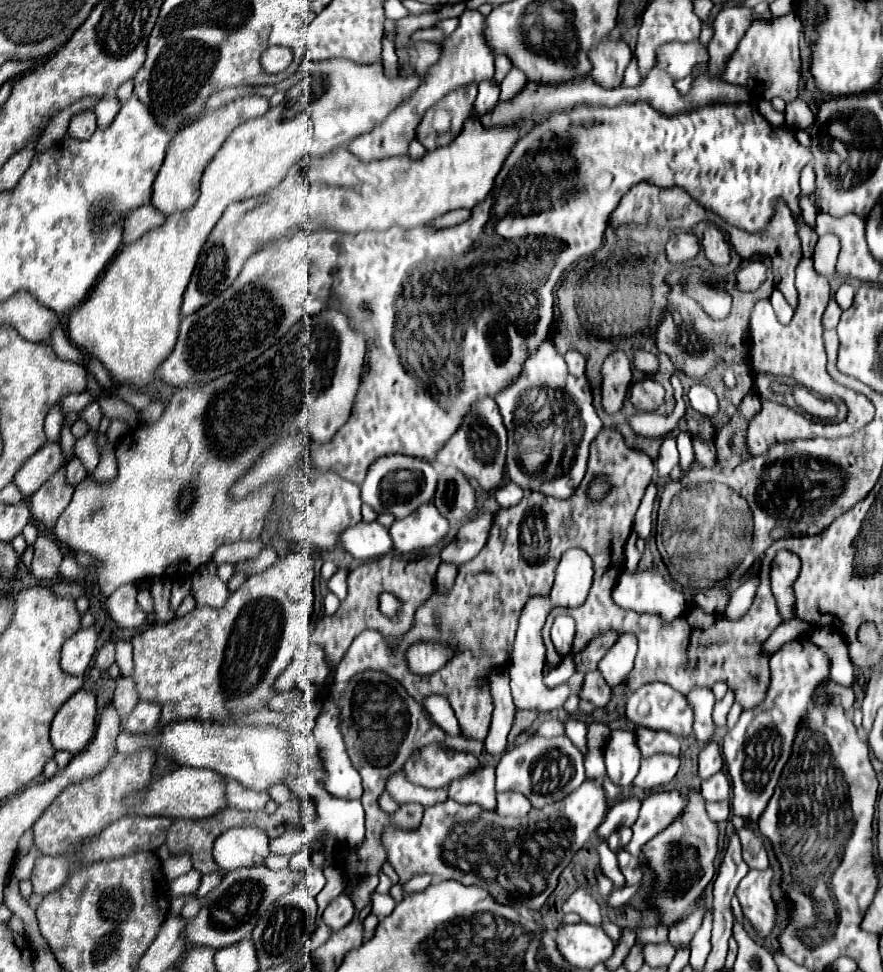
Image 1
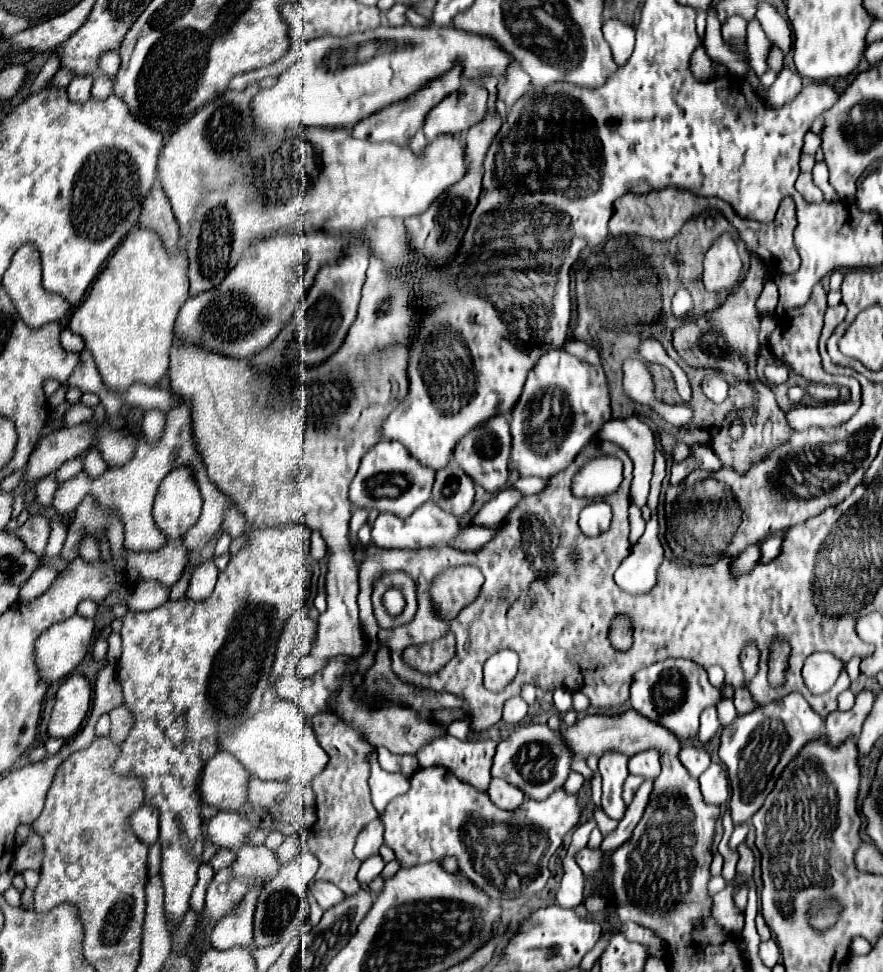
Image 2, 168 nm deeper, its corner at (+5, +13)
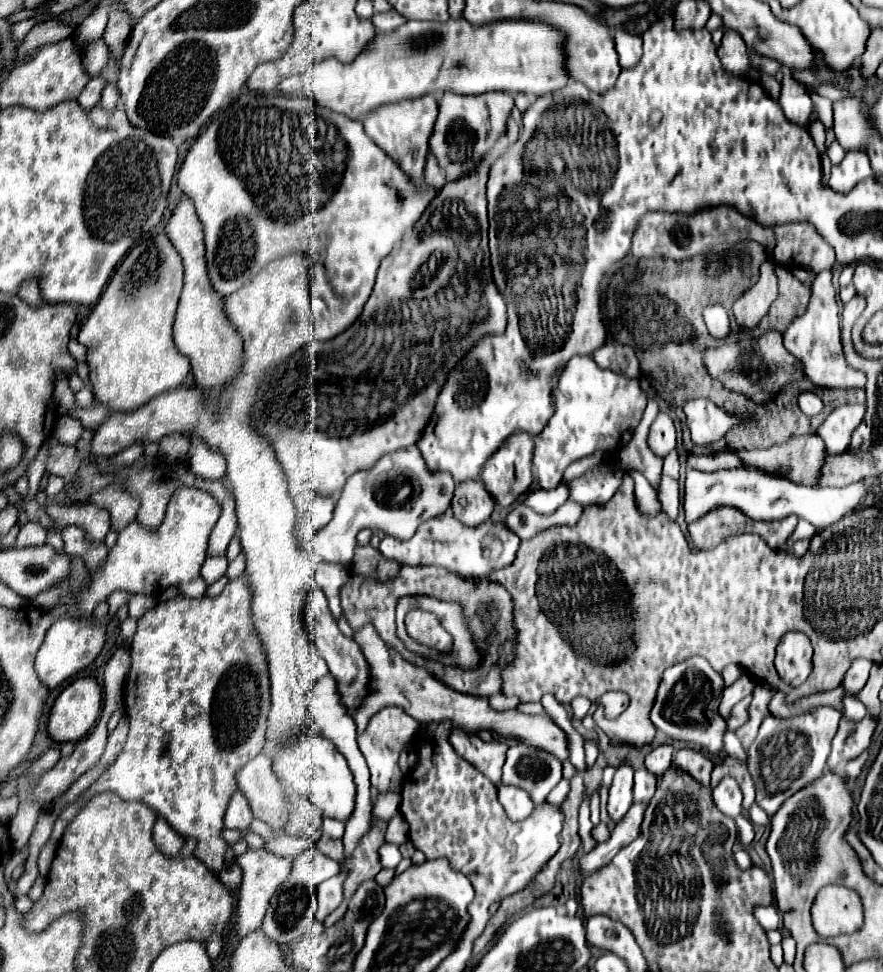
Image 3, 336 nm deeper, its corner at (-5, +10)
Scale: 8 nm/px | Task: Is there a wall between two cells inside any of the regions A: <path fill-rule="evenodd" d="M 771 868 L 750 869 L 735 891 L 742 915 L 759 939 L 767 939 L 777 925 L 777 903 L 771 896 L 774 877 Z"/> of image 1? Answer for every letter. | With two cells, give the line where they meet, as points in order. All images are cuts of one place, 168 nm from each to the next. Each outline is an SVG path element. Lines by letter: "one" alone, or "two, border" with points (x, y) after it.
A: one

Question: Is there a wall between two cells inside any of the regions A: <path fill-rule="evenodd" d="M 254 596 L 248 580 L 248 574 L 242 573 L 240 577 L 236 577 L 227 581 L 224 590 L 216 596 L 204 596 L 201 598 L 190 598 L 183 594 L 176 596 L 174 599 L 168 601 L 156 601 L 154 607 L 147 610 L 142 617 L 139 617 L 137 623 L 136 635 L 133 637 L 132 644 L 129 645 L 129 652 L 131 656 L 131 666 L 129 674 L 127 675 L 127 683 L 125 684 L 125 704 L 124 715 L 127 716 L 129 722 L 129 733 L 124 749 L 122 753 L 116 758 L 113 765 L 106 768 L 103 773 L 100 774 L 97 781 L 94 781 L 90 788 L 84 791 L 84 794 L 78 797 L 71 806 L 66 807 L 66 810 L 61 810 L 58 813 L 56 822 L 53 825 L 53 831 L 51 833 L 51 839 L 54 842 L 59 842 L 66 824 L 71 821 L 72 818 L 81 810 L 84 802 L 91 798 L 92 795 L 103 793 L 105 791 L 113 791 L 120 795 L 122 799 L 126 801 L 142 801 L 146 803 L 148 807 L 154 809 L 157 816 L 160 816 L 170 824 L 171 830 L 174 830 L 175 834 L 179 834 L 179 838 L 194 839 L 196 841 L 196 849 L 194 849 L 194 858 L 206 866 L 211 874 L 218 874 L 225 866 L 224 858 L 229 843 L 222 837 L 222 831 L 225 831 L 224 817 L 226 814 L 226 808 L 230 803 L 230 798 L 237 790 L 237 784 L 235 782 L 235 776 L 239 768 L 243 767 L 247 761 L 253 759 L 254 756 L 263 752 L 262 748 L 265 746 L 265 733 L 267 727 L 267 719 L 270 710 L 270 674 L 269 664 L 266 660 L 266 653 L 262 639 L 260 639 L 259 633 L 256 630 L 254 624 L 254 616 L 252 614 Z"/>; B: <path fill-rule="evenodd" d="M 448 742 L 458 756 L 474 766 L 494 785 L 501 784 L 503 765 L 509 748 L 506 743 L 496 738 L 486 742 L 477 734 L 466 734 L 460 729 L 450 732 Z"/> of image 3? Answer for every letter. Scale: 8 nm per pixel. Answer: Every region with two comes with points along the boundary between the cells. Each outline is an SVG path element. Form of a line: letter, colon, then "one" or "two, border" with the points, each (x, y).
A: one
B: one

